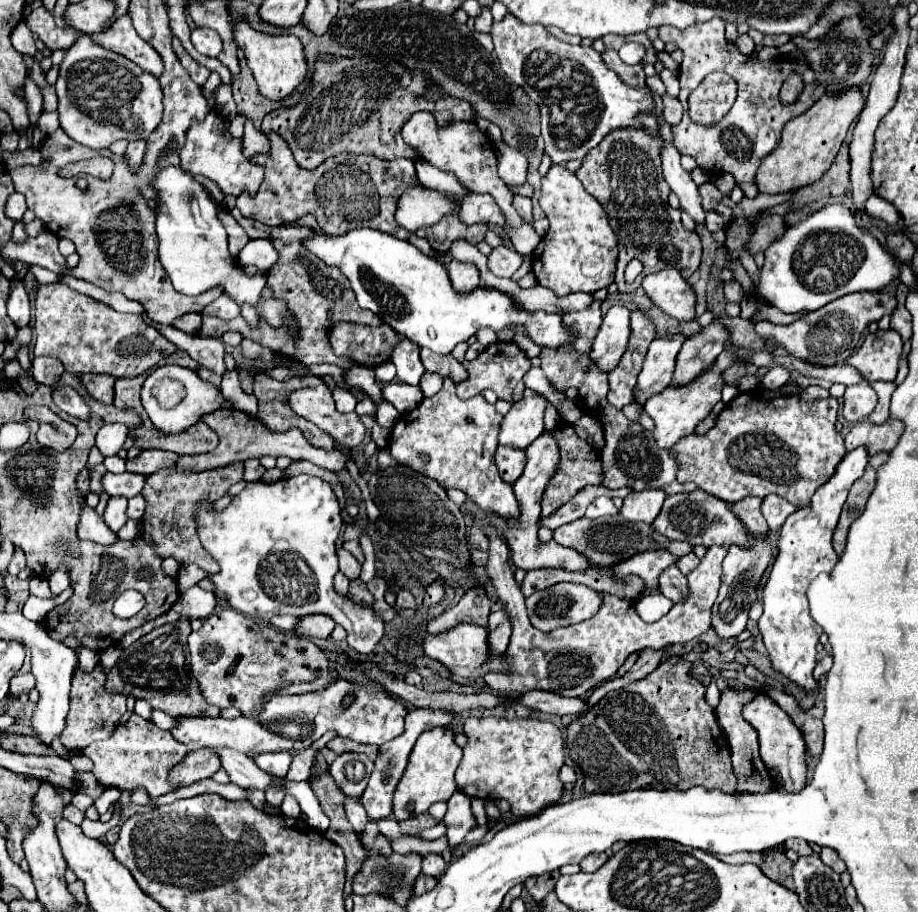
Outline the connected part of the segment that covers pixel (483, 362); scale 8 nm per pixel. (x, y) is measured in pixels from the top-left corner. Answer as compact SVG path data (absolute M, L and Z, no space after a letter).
M494 342L494 344L490 344L488 348L484 348L484 352L482 352L476 360L464 362L464 368L470 372L470 378L468 378L466 382L462 382L462 384L456 386L458 398L468 400L468 398L480 394L482 390L490 388L490 390L496 392L498 398L502 398L502 400L506 400L506 402L510 402L510 404L514 404L514 402L518 402L518 400L522 398L522 394L524 394L524 380L522 380L522 378L524 378L524 374L530 370L530 366L532 366L532 364L530 364L530 358L528 358L526 352L520 350L514 342Z

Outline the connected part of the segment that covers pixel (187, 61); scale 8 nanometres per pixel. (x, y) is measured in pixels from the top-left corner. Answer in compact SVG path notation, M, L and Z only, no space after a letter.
M174 38L172 40L172 48L174 48L174 52L176 52L176 56L180 58L180 64L182 64L182 68L186 68L188 72L190 72L190 78L198 84L198 86L202 86L204 82L206 82L206 78L210 76L210 70L206 70L204 66L200 66L198 62L194 62L188 54L186 54L186 50L182 48L182 44Z

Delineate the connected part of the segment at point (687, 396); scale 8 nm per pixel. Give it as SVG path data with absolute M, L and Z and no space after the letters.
M722 352L712 370L702 374L698 380L694 380L690 386L682 386L682 388L666 388L664 392L652 396L646 404L644 404L644 410L648 412L648 416L654 420L654 430L652 430L652 436L658 444L658 448L670 448L674 446L680 438L684 436L690 436L694 434L694 428L710 414L712 406L720 400L720 392L722 392L722 386L724 386L724 380L722 380L722 370L728 368L732 362L740 362L738 358L734 358L734 354L730 352Z

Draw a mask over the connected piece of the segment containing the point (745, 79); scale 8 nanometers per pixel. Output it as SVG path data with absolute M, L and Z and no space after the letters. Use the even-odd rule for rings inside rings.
M716 16L714 20L708 20L702 24L692 24L690 28L684 28L684 30L670 28L670 26L658 28L660 38L664 42L676 42L684 54L682 64L680 64L680 74L678 74L678 80L680 80L678 100L684 106L684 114L682 114L682 120L676 126L672 126L672 138L674 138L674 146L678 148L680 154L692 156L702 170L732 174L736 184L742 188L744 196L754 198L758 194L758 188L754 184L754 174L758 170L758 162L762 162L762 158L774 150L774 146L780 140L780 132L782 132L784 124L790 118L806 112L814 102L818 102L818 98L822 98L822 94L824 94L824 88L822 86L818 88L816 84L812 84L814 72L806 64L798 64L798 60L778 56L770 62L762 62L758 58L740 54L736 44L730 44L726 40L724 26L726 26L726 22L718 20L718 16ZM714 70L724 70L738 82L738 98L720 122L714 122L710 126L696 124L688 116L688 94L702 82L702 78L708 72L714 72ZM792 72L798 72L804 80L808 80L808 88L802 90L802 94L798 96L798 100L794 104L782 106L779 98L780 88Z

